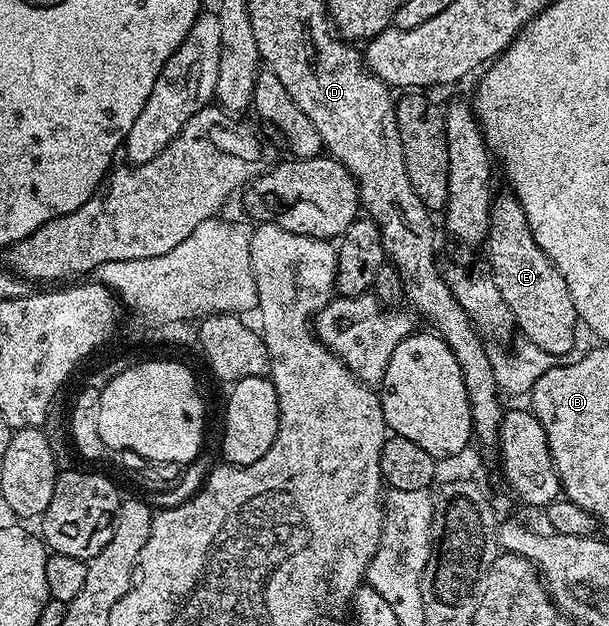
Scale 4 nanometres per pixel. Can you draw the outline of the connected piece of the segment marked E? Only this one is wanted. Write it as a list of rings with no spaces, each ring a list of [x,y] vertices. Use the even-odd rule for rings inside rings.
[[[504,191],[492,198],[489,206],[489,234],[485,236],[483,249],[489,252],[487,264],[495,279],[495,287],[503,295],[503,303],[511,307],[516,332],[542,351],[560,359],[573,349],[577,341],[579,318],[567,279],[553,266],[548,257],[535,243],[527,223],[527,215],[512,192]]]

